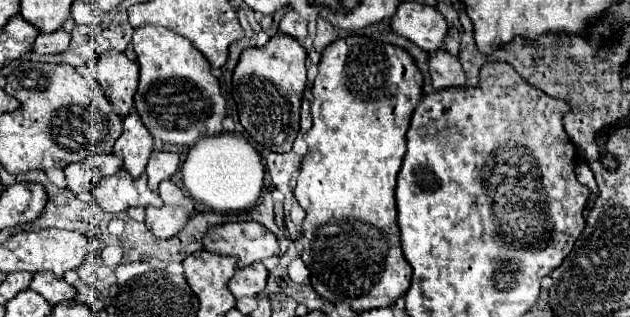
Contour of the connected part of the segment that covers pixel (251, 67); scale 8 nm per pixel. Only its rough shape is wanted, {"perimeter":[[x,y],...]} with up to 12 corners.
{"perimeter":[[288,34],[246,48],[234,68],[240,124],[292,150],[306,50]]}

